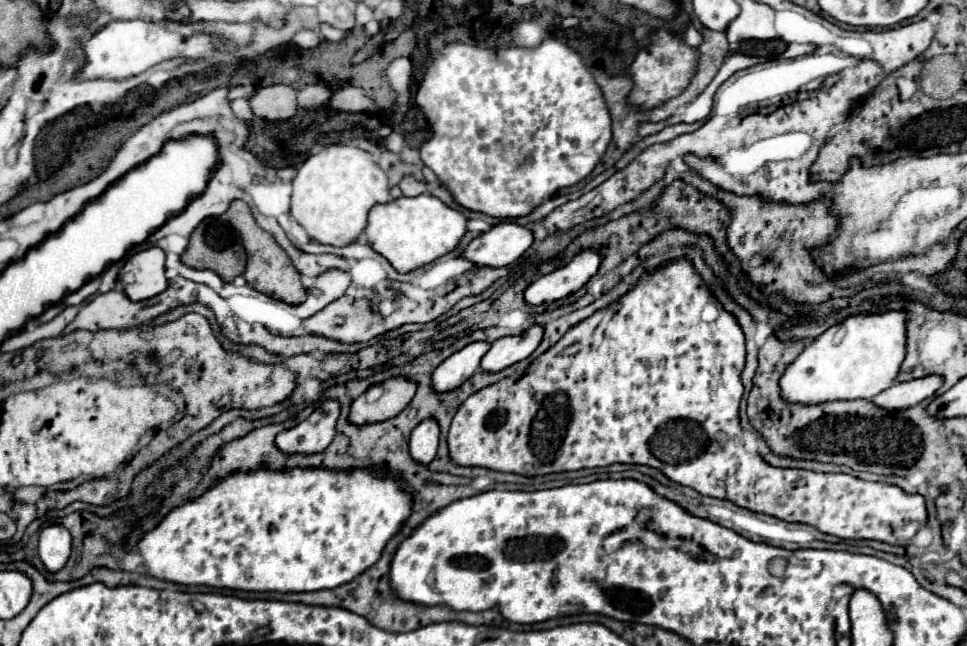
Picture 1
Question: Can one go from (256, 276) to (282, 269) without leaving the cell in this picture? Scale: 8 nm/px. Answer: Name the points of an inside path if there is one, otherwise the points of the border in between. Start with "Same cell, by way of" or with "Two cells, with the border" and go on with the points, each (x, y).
Same cell, by way of (267, 269)

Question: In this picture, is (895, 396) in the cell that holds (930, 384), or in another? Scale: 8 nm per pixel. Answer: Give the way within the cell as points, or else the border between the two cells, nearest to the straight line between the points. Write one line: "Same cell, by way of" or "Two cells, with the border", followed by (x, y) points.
Same cell, by way of (912, 394)

